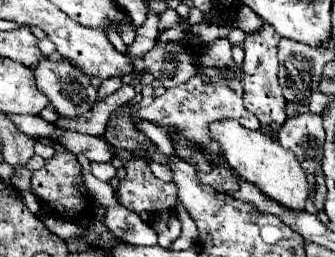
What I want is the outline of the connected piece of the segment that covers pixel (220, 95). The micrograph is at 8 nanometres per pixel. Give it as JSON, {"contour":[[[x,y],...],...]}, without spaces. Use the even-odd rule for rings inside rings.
{"contour":[[[193,76],[189,82],[185,82],[181,86],[175,86],[171,90],[165,90],[149,106],[141,108],[137,112],[137,116],[139,118],[145,118],[145,120],[151,120],[157,126],[175,126],[187,140],[197,142],[197,144],[205,146],[207,150],[211,150],[211,152],[215,152],[219,156],[221,156],[219,146],[215,146],[211,142],[207,124],[211,124],[215,120],[223,120],[223,118],[235,118],[245,128],[257,130],[257,122],[259,122],[243,106],[243,86],[241,86],[239,80],[233,80],[231,84],[225,84],[225,82],[211,82],[209,78],[203,78],[203,76]]]}

